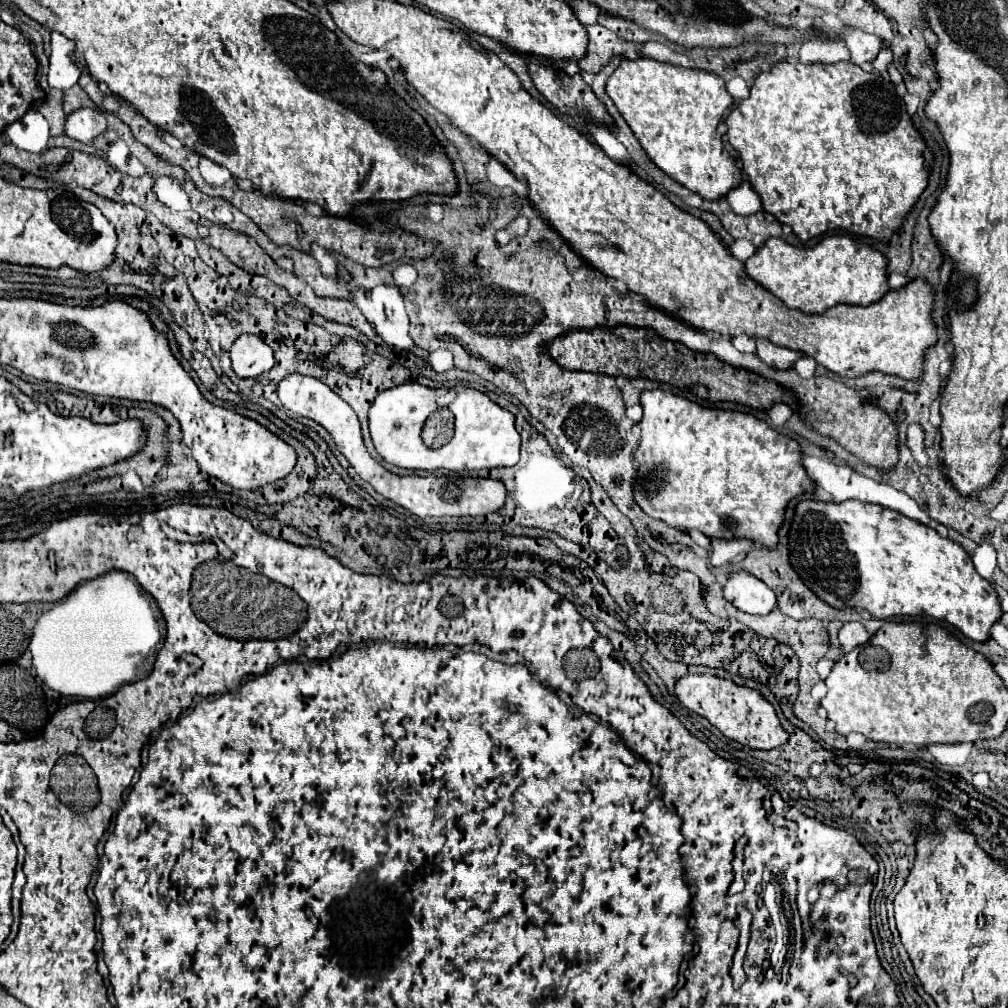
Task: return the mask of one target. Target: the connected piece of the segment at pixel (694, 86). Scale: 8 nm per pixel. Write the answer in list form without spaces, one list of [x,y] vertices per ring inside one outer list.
[[[646,56],[636,60],[624,58],[608,78],[606,94],[632,128],[650,160],[670,178],[708,200],[726,196],[728,190],[740,184],[740,170],[716,130],[734,102],[720,76]]]

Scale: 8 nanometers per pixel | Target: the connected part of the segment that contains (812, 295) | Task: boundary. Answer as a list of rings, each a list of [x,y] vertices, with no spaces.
[[[826,236],[816,246],[796,248],[782,238],[770,238],[744,264],[746,274],[778,296],[788,308],[822,314],[836,304],[868,306],[888,292],[888,260],[884,254],[850,236]]]

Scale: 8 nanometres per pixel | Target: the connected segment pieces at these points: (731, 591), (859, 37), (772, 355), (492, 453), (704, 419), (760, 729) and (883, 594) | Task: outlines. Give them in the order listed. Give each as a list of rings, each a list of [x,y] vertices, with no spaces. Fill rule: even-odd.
[[[732,572],[724,584],[724,598],[748,614],[768,614],[776,606],[776,594],[756,576]]]
[[[844,28],[844,42],[850,48],[852,62],[862,68],[868,68],[868,64],[872,64],[872,60],[876,60],[878,52],[882,50],[882,40],[878,36],[856,28]]]
[[[756,340],[756,354],[762,362],[766,362],[768,366],[772,368],[780,368],[780,370],[786,370],[786,368],[792,368],[794,362],[798,358],[802,358],[804,354],[798,352],[798,350],[790,350],[790,348],[782,348],[782,346],[776,346],[768,340]]]
[[[414,382],[394,386],[376,396],[370,412],[370,436],[376,452],[398,468],[408,470],[450,470],[450,472],[466,472],[480,468],[498,468],[498,466],[514,466],[520,458],[520,434],[514,428],[514,414],[500,408],[486,394],[474,388],[456,388],[456,400],[448,406],[452,416],[456,418],[456,434],[452,434],[442,446],[434,448],[422,442],[422,424],[430,412],[438,408],[436,400],[442,396],[444,388],[428,388]]]
[[[644,390],[640,394],[640,404],[642,404],[642,420],[638,422],[638,426],[642,428],[642,436],[640,436],[640,446],[634,454],[636,462],[638,462],[638,476],[636,476],[636,486],[634,492],[636,492],[636,502],[638,506],[652,518],[660,518],[664,522],[668,522],[670,526],[678,528],[678,530],[700,530],[702,534],[710,536],[710,538],[724,538],[724,540],[730,540],[730,538],[748,538],[752,542],[758,542],[766,548],[774,548],[778,538],[776,538],[776,532],[782,524],[782,518],[784,518],[784,508],[788,504],[788,500],[792,500],[794,496],[800,496],[804,492],[812,492],[814,490],[814,482],[808,478],[802,462],[800,462],[800,446],[796,440],[784,436],[784,434],[778,434],[776,430],[772,430],[764,420],[758,420],[756,416],[752,414],[746,414],[746,412],[740,412],[740,410],[714,410],[714,408],[704,408],[704,406],[698,406],[696,402],[690,402],[686,398],[680,398],[680,396],[674,396],[672,392],[664,392],[664,390]]]
[[[686,674],[676,680],[674,692],[686,708],[704,716],[726,738],[736,740],[744,746],[756,750],[772,750],[776,746],[782,746],[788,740],[788,732],[782,728],[774,706],[764,698],[762,692],[754,688],[738,686],[732,680],[710,676],[710,674]]]
[[[800,500],[790,524],[788,548],[790,564],[796,574],[800,574],[802,582],[814,594],[818,594],[820,600],[834,608],[862,608],[874,618],[930,616],[952,624],[966,638],[976,642],[984,642],[988,638],[990,626],[1002,614],[994,588],[978,576],[972,558],[960,544],[952,542],[950,538],[942,538],[936,530],[916,520],[904,518],[904,514],[884,506],[866,504],[860,500],[848,500],[840,504]]]

